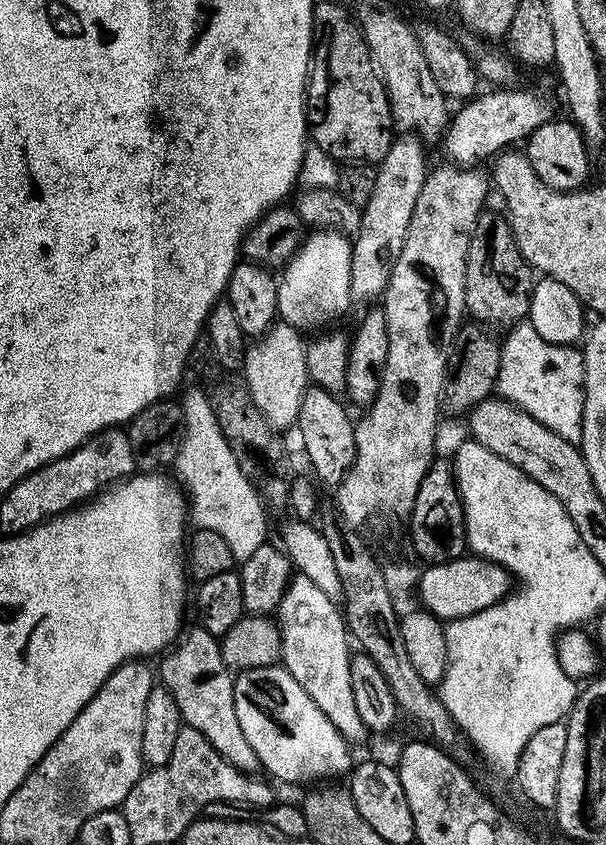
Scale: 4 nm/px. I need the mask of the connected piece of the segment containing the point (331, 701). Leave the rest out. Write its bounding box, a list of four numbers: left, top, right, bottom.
[278,575,366,742]

